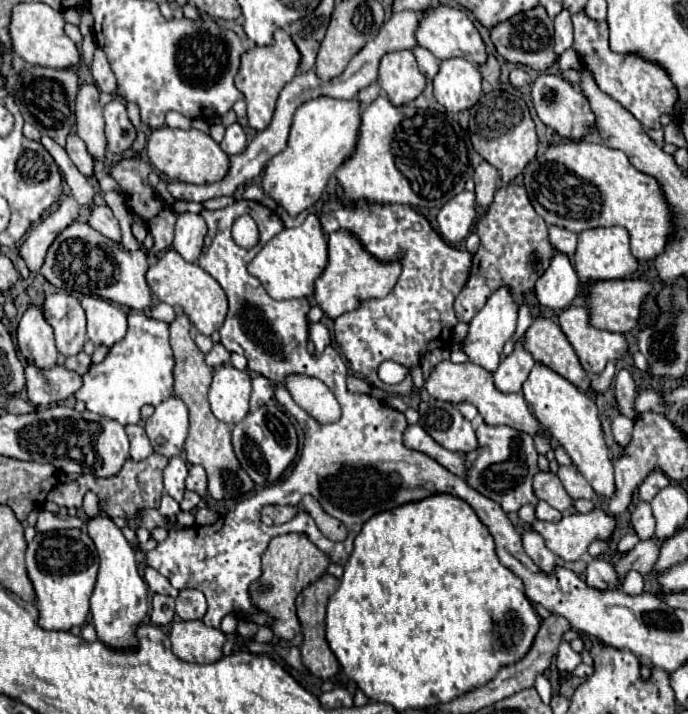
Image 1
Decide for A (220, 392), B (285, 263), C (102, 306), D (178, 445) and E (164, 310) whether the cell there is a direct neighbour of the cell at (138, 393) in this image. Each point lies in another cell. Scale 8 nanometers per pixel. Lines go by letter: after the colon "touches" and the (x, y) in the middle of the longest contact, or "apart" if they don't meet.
A: apart
B: apart
C: touches (125, 333)
D: touches (164, 400)
E: touches (156, 319)

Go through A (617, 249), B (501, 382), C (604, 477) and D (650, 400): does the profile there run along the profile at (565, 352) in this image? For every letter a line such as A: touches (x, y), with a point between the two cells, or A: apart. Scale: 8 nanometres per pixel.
A: apart
B: touches (528, 351)
C: touches (562, 377)
D: apart

